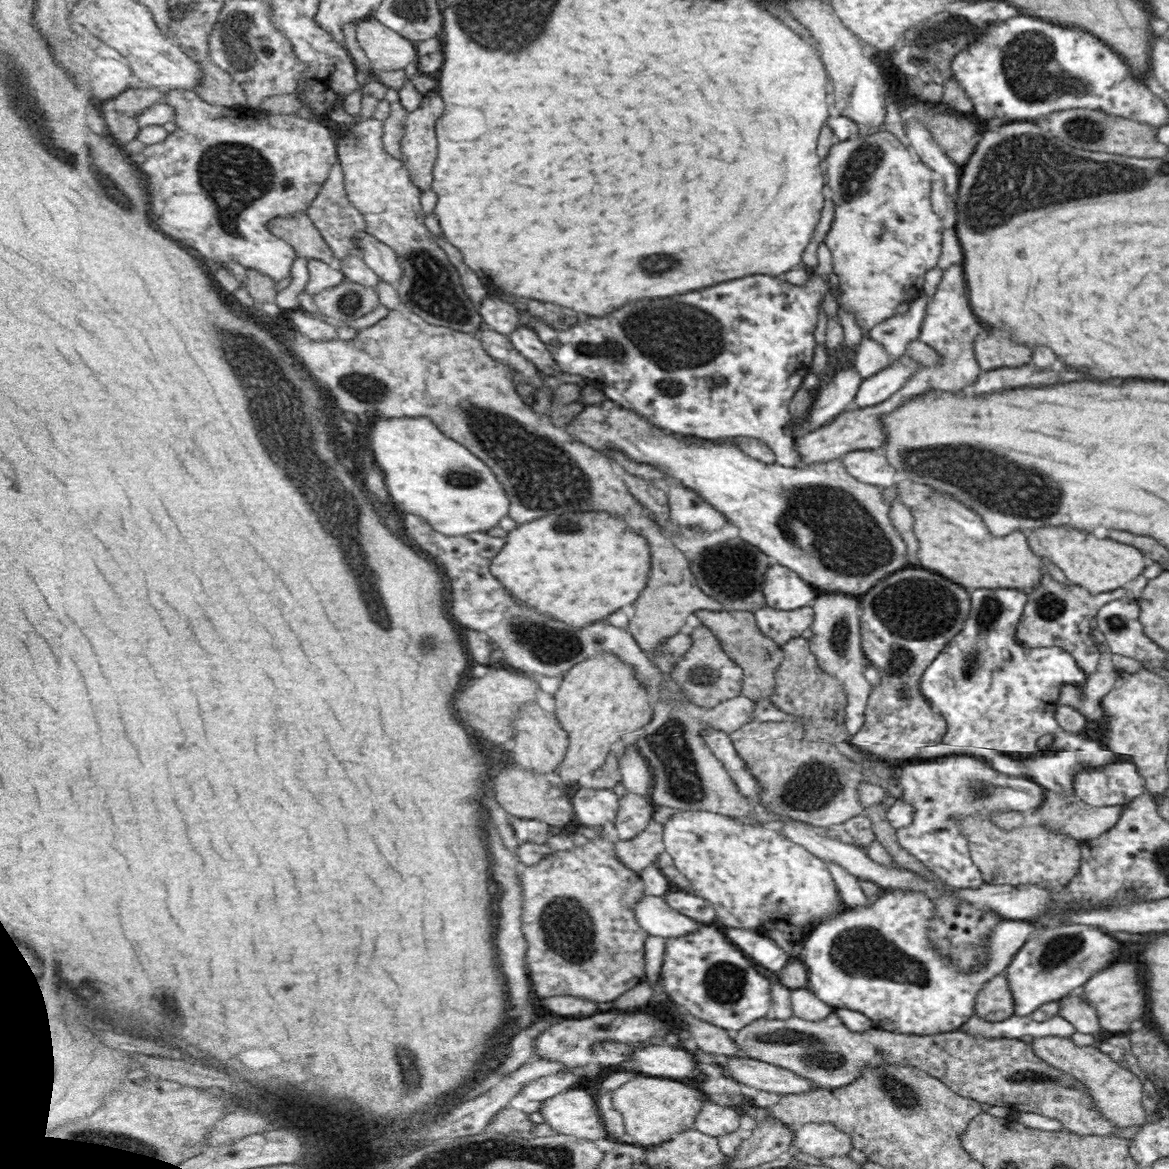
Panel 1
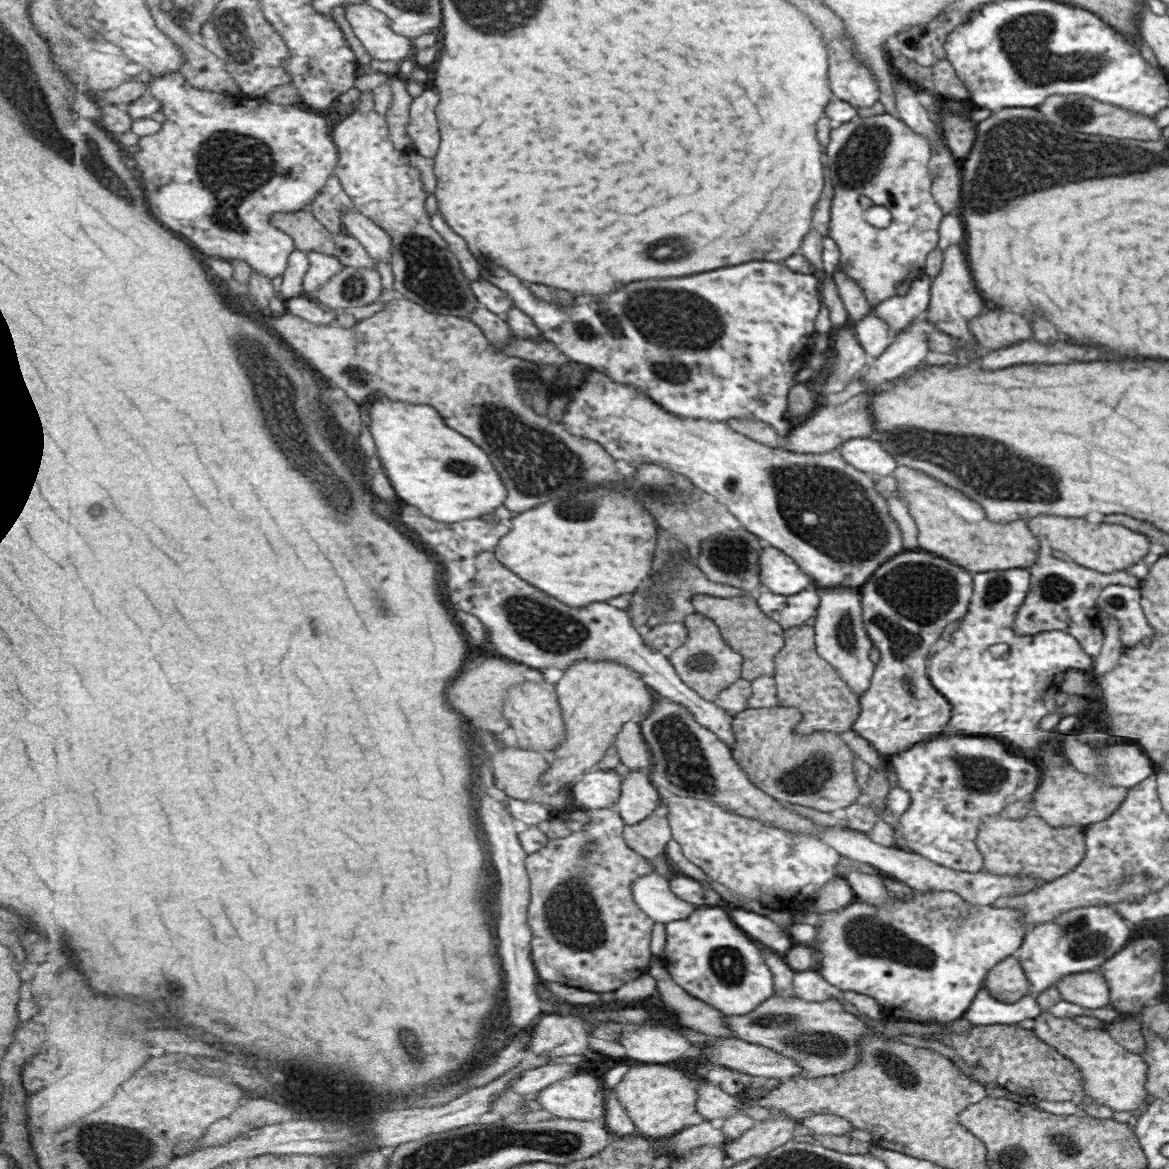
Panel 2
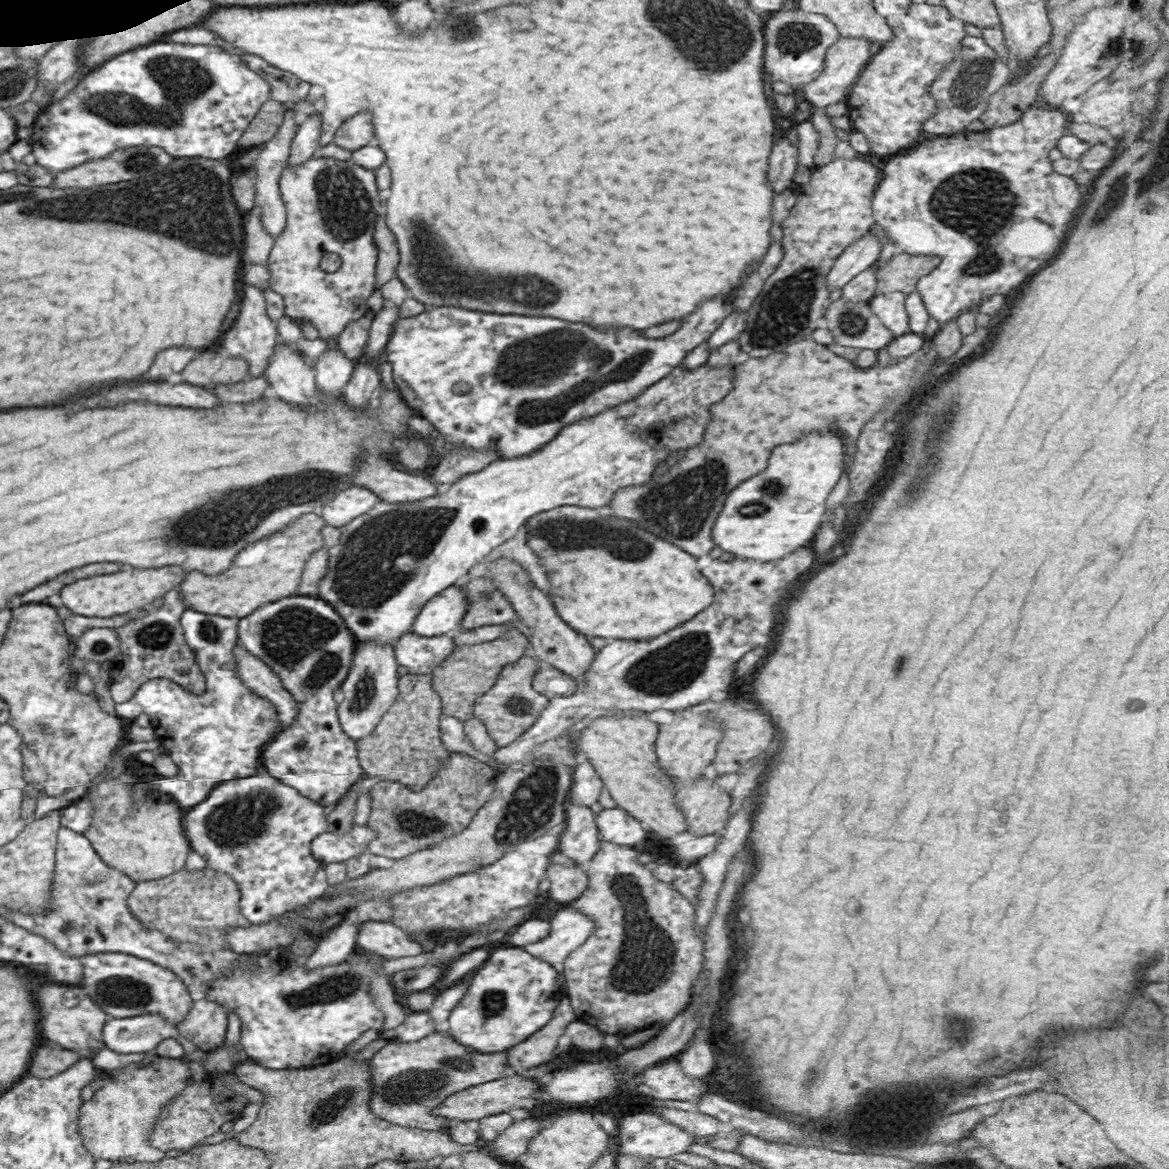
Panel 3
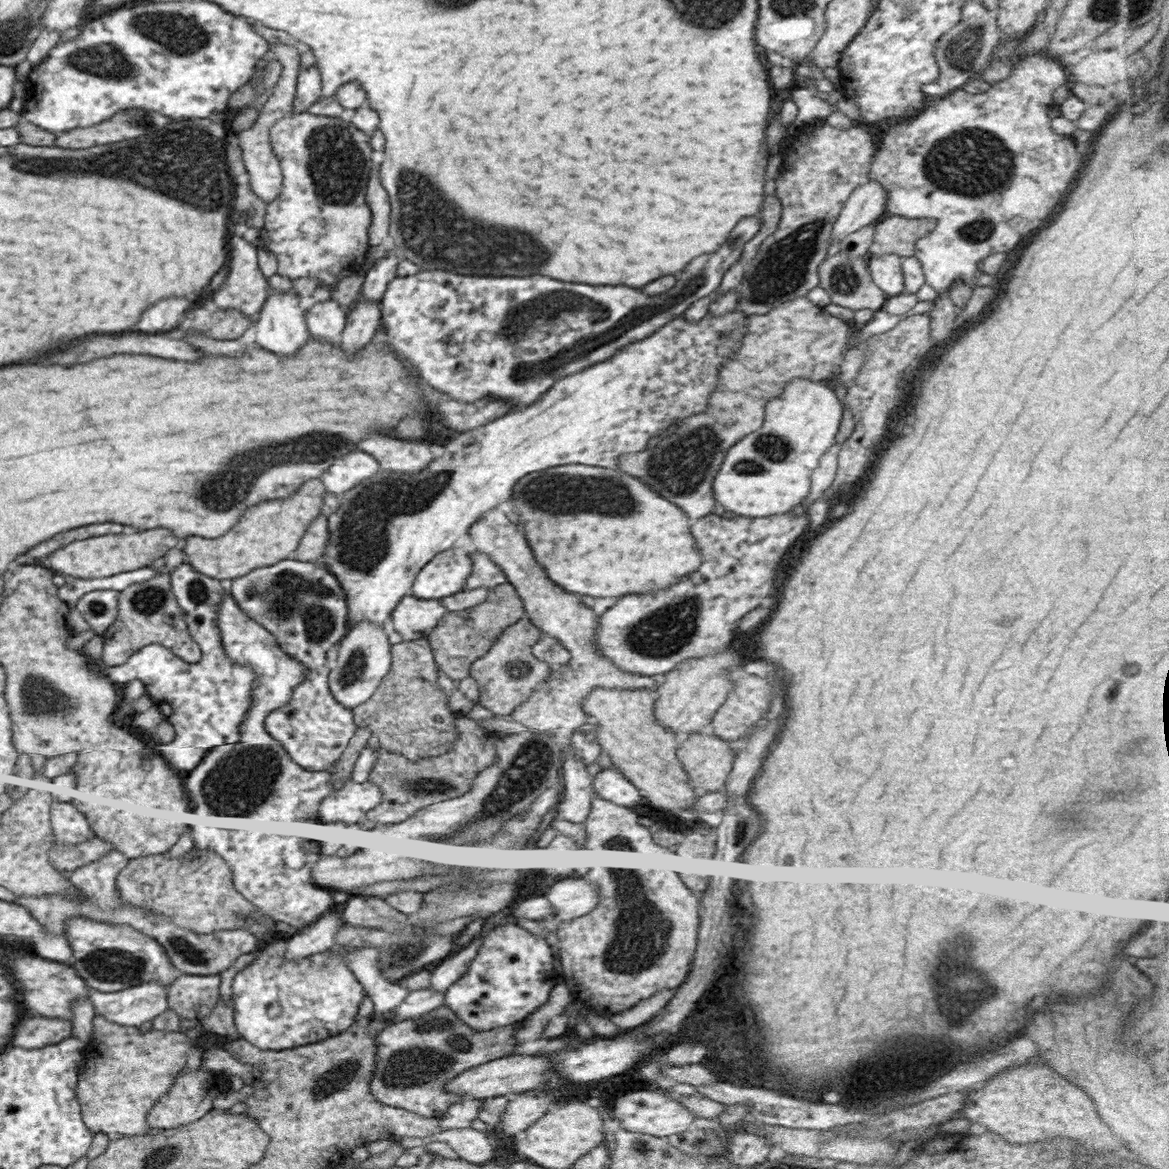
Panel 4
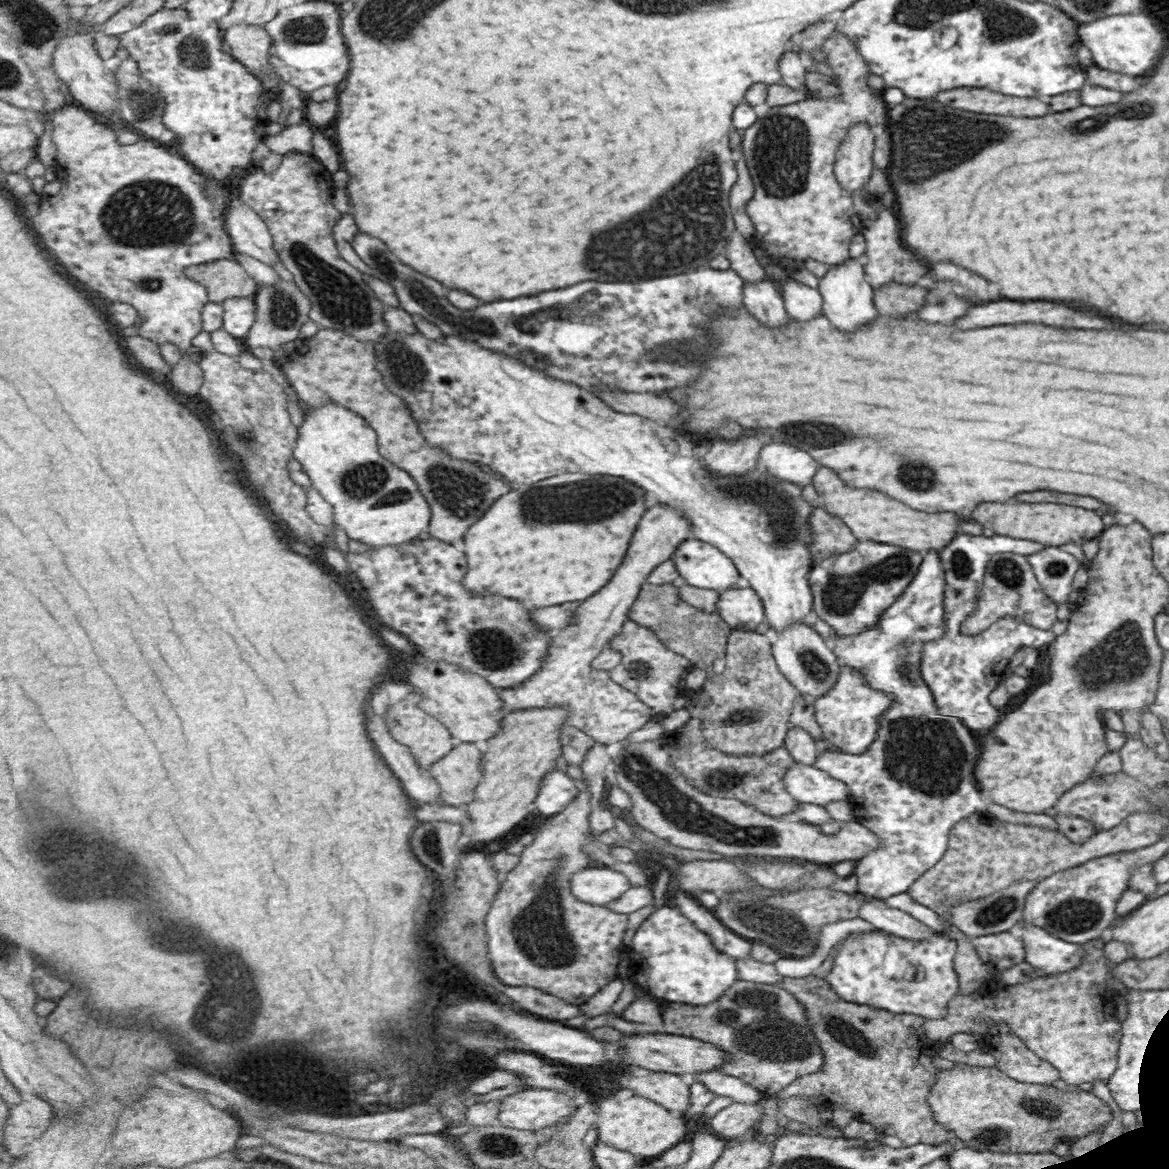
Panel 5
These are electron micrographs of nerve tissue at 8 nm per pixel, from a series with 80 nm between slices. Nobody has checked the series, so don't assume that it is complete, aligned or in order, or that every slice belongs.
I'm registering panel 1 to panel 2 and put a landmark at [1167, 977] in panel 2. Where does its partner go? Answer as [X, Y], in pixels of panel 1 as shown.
[1163, 994]

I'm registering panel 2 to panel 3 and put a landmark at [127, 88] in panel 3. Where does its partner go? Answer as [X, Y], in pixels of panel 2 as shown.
[1082, 40]

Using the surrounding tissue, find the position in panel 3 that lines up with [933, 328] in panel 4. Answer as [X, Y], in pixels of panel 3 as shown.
[936, 367]

